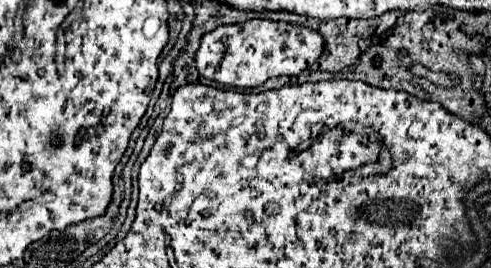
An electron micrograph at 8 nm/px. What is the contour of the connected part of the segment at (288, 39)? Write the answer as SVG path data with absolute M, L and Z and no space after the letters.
M249 19L245 23L219 25L201 37L201 47L195 55L195 67L201 77L231 85L231 87L259 87L271 77L297 75L319 59L323 51L323 37L309 29L271 19Z

